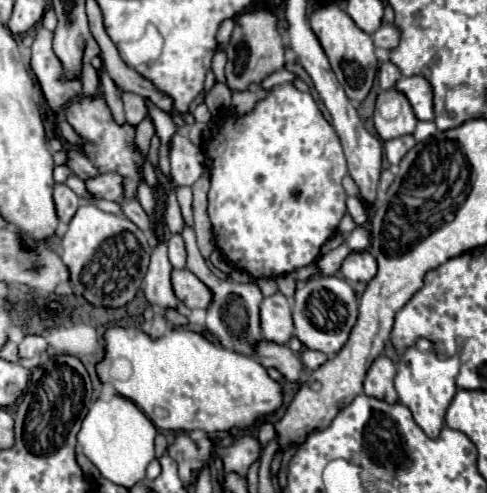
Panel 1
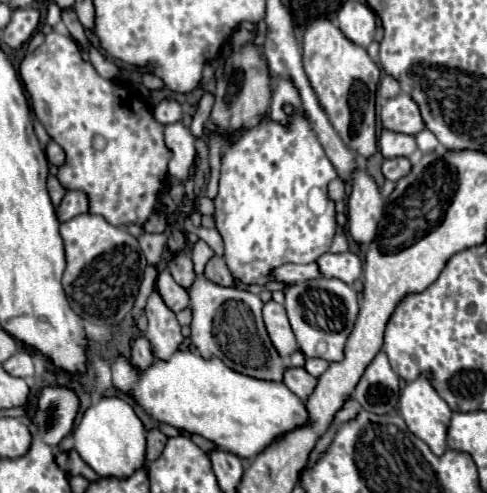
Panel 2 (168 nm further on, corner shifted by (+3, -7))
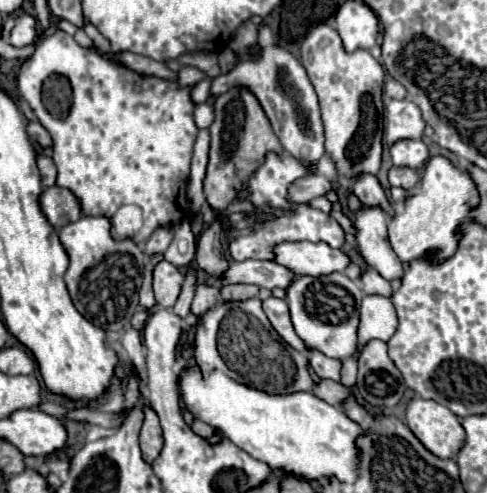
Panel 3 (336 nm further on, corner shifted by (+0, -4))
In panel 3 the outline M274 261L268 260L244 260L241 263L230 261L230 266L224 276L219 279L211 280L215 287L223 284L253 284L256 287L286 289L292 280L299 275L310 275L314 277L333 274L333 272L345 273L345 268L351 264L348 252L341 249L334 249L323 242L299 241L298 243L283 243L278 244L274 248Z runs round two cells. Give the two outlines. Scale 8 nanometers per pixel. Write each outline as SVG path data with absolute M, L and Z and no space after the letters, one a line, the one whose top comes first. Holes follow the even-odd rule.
M299 241L298 243L278 244L274 248L274 261L293 269L297 275L314 277L345 273L345 268L351 264L348 252L334 249L323 242Z
M251 259L241 263L230 261L224 276L211 280L211 283L215 287L228 283L253 284L272 291L273 288L286 289L297 276L293 269L278 262Z

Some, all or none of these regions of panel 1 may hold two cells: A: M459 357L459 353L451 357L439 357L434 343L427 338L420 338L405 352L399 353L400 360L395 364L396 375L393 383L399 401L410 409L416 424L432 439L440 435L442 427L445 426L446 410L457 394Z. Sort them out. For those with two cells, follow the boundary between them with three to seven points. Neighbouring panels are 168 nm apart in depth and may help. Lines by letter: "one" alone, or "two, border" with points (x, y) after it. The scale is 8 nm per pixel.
A: one

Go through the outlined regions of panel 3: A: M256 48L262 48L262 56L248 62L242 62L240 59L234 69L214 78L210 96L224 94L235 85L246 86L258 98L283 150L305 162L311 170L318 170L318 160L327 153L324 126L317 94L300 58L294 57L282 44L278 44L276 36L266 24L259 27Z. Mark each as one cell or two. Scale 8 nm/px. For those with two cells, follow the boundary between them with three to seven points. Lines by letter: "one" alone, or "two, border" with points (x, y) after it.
A: one

